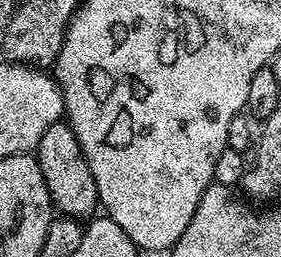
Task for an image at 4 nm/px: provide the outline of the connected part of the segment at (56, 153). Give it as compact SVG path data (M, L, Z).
M66 120L54 121L43 132L37 146L37 160L54 208L60 214L83 219L96 212L99 192L95 186L95 177L87 166L87 156L84 155L79 140L75 138L75 133Z

